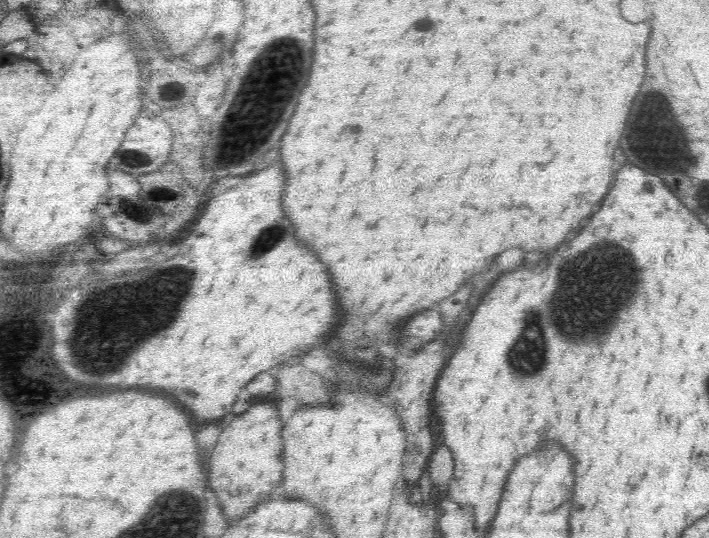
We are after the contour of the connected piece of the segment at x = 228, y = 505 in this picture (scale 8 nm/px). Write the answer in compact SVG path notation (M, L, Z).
M260 399L244 414L232 414L228 422L230 424L224 424L222 434L218 436L216 448L211 449L210 464L206 462L206 467L210 466L210 488L218 494L228 520L234 522L250 512L252 506L260 504L280 484L284 470L284 437L278 407L268 399Z

